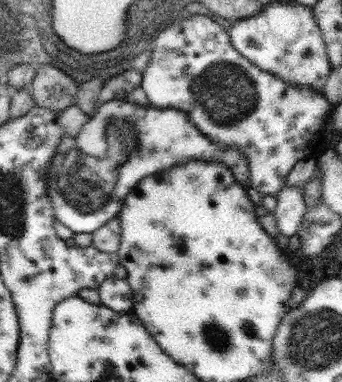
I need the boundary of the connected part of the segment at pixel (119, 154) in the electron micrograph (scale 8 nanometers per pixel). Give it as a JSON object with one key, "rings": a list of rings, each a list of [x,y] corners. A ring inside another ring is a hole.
{"rings":[[[110,100],[102,104],[96,114],[82,124],[78,134],[74,138],[62,136],[62,142],[56,152],[56,160],[52,160],[50,172],[48,172],[48,198],[54,210],[54,218],[62,222],[66,228],[70,228],[74,234],[76,232],[94,232],[100,226],[104,226],[110,218],[118,216],[126,194],[130,194],[136,186],[138,180],[144,180],[152,176],[154,172],[160,170],[170,170],[174,166],[190,164],[190,160],[204,160],[204,162],[214,162],[226,158],[220,150],[216,150],[190,122],[186,112],[166,108],[140,108],[134,102],[120,102],[120,100]],[[70,152],[76,152],[74,158],[68,158]]]}

